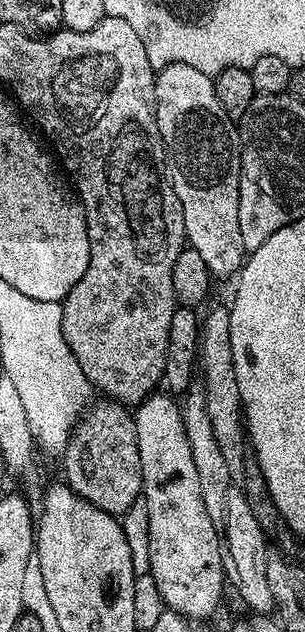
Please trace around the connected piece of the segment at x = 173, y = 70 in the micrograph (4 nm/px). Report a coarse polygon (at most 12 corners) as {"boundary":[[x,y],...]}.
{"boundary":[[173,62],[156,124],[189,249],[215,279],[240,237],[239,127],[214,78]]}

